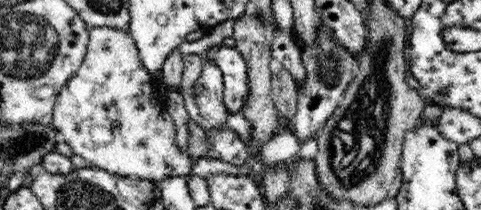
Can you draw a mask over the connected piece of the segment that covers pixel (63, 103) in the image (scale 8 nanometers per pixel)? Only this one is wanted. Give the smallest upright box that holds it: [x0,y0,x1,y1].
[48,26,192,181]

